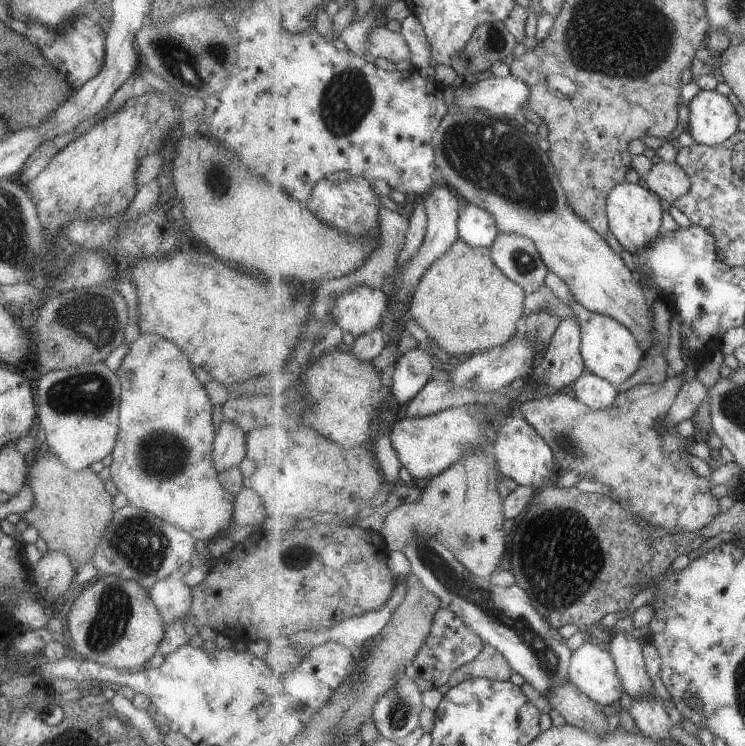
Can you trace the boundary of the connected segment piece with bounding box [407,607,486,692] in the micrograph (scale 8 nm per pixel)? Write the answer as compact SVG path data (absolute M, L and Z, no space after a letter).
M443 607L435 618L434 628L430 638L421 648L420 654L407 668L412 680L416 680L422 686L421 692L440 688L444 684L449 684L452 675L465 664L476 660L485 649L486 644L480 638L464 618L460 618L452 608Z

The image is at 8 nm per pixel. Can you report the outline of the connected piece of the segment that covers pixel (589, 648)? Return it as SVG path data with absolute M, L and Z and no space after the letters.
M584 644L576 649L570 667L571 680L601 705L616 704L627 692L611 649Z

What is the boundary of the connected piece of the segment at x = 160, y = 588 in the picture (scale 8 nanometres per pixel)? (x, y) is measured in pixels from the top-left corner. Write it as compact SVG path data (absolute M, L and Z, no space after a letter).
M178 574L158 580L148 591L154 606L160 612L165 628L174 620L184 620L192 606L192 587Z

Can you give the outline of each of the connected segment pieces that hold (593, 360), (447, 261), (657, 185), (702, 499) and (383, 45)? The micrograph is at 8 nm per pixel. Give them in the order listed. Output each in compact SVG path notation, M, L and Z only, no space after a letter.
M586 306L583 307L587 310L580 314L584 324L582 354L588 370L617 385L630 380L643 367L647 355L647 350L640 344L639 337L615 317L592 312Z
M458 240L450 250L440 256L422 278L422 284L413 298L411 313L413 318L428 332L432 346L441 347L450 355L488 351L508 344L518 332L518 322L525 316L525 300L527 292L508 278L504 271L494 262L492 247L480 248L468 244L466 240Z
M661 161L654 165L652 172L645 178L647 186L652 189L664 201L666 206L675 206L676 200L682 200L692 192L692 178L687 170L684 170L677 162Z
M670 375L666 384L640 384L621 392L612 408L596 410L580 400L572 398L566 392L557 391L551 396L527 400L520 405L524 416L540 430L540 434L555 449L556 458L566 471L574 470L582 479L600 482L612 490L612 497L620 501L626 510L638 515L645 524L668 528L668 530L689 530L698 532L712 524L724 510L720 508L720 499L712 494L713 484L688 464L692 455L685 451L688 438L677 435L676 426L668 430L658 430L659 419L664 419L672 412L678 400L681 388L685 385L682 375Z
M386 25L374 30L370 36L371 47L368 48L372 59L388 59L399 64L414 57L411 44L402 32L393 32Z

